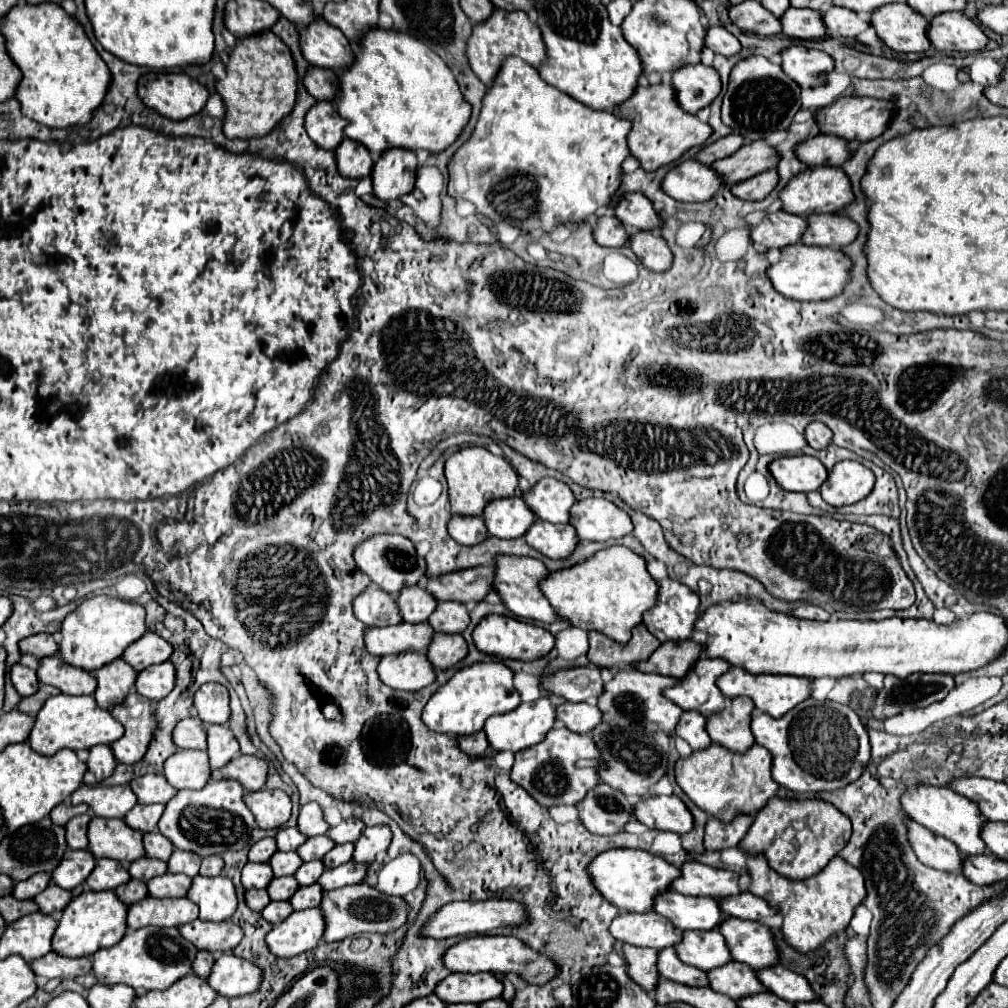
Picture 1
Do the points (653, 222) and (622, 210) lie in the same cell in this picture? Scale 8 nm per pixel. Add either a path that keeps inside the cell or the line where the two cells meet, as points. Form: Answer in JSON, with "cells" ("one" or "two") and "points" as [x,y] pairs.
{"cells":"one","points":[[623,212]]}

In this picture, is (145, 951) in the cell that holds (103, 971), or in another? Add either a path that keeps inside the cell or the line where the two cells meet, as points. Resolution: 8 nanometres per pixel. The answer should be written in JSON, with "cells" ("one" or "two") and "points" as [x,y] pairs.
{"cells":"one","points":[[107,962],[130,955],[140,949]]}

